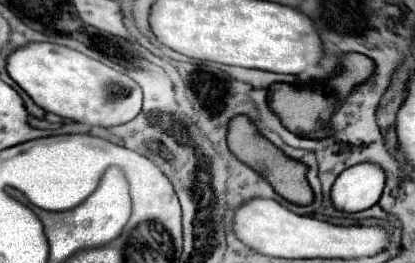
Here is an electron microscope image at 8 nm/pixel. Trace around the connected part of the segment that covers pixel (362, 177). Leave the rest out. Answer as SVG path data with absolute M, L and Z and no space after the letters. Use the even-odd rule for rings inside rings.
M360 163L342 171L332 187L332 203L340 211L356 213L378 203L386 183L386 173L380 165Z

